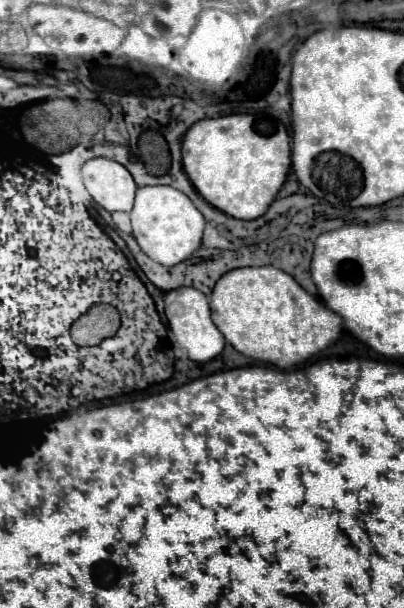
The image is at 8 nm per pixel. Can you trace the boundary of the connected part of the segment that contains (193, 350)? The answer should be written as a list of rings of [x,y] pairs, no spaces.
[[[180,287],[180,289],[170,291],[164,301],[166,301],[164,311],[168,317],[168,327],[170,327],[176,343],[180,343],[186,349],[188,359],[198,361],[198,363],[206,363],[222,353],[226,341],[210,317],[210,303],[202,291],[198,291],[194,287]]]

